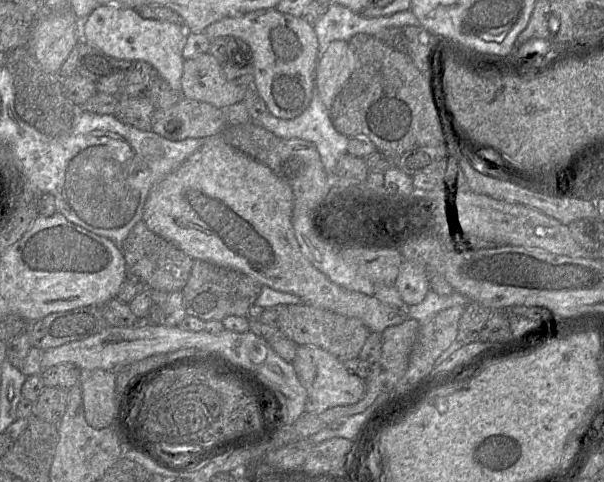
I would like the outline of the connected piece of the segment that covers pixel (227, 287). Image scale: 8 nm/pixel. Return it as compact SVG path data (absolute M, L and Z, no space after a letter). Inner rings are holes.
M196 259L193 261L189 279L181 291L187 315L203 321L222 321L228 316L245 317L248 309L259 296L261 286L239 271Z

